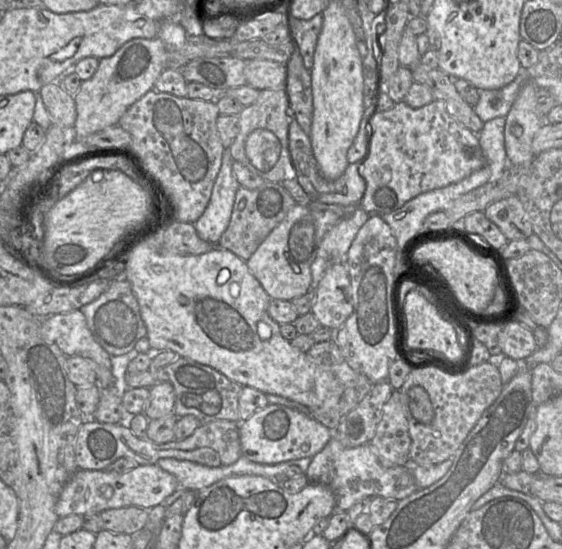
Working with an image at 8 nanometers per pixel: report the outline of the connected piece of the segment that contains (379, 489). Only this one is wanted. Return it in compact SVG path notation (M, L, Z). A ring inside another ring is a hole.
M334 437L312 457L306 477L310 483L324 484L333 491L338 512L347 512L354 504L367 497L383 497L400 501L418 490L412 474L412 464L383 467L370 444L347 448Z

